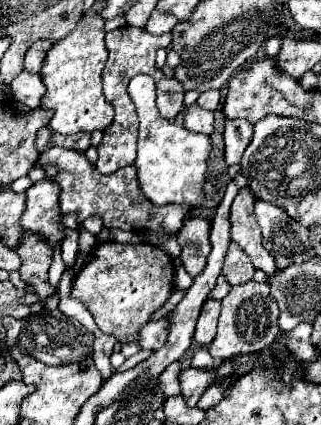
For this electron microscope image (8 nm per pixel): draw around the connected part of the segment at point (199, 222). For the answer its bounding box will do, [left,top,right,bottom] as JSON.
[177,217,211,277]

